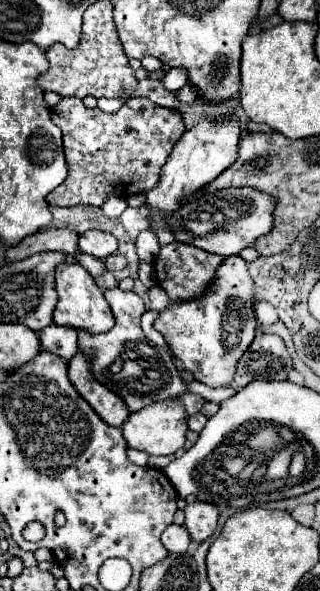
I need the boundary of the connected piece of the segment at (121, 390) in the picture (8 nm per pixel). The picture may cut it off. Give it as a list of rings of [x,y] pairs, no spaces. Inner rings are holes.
[[[119,288],[107,290],[105,298],[115,314],[115,326],[113,330],[105,334],[85,334],[79,332],[79,352],[83,352],[91,364],[91,374],[97,382],[101,382],[105,388],[113,390],[117,396],[123,398],[129,412],[137,412],[153,402],[163,402],[167,398],[181,396],[185,392],[197,392],[209,402],[223,402],[237,394],[237,388],[209,388],[199,382],[191,382],[185,386],[185,382],[179,378],[179,370],[175,366],[173,356],[165,350],[159,352],[155,346],[149,344],[141,330],[141,316],[145,312],[143,300],[135,292],[123,292]]]

